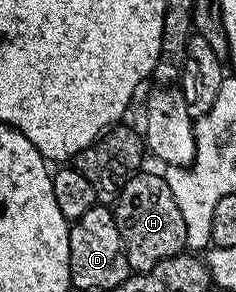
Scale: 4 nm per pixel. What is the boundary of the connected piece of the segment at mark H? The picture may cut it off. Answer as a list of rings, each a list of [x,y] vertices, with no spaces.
[[[143,172],[132,173],[125,187],[121,187],[121,195],[113,206],[127,268],[132,274],[153,271],[157,263],[180,256],[187,249],[185,220],[181,217],[169,183],[159,173]]]

